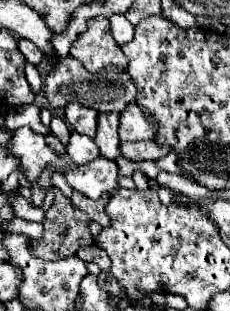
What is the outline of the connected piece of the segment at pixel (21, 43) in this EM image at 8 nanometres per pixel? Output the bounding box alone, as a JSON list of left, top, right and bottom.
[18,39,44,65]

